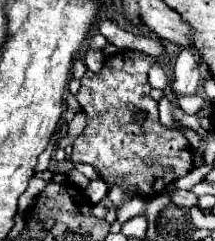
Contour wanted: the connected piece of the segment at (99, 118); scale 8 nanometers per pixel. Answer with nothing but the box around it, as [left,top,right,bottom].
[70,50,194,198]

